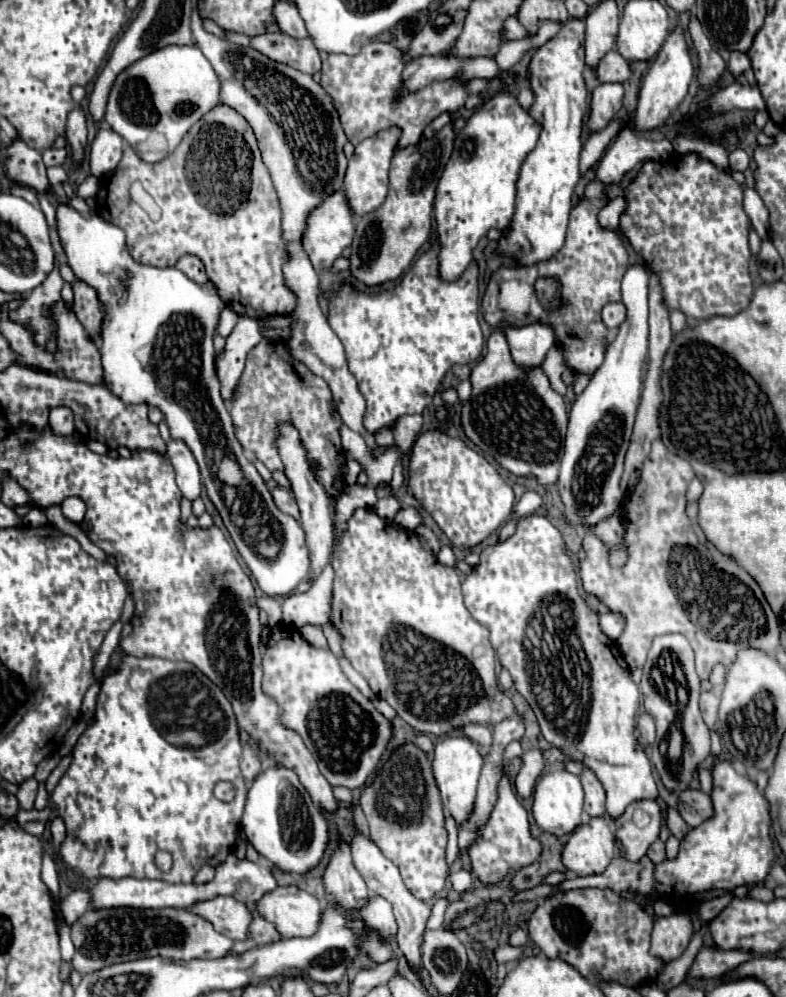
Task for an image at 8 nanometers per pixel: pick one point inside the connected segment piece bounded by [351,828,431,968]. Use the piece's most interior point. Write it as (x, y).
(380, 874)

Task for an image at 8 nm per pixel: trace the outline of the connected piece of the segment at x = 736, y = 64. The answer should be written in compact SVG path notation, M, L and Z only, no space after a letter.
M733 52L731 58L729 58L729 70L733 72L733 76L743 74L747 68L751 68L749 56L745 52Z

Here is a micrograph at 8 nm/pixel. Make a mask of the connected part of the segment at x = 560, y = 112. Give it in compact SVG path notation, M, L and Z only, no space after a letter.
M569 18L561 32L541 46L529 62L529 86L535 102L529 114L541 126L537 146L525 158L517 182L517 208L511 220L511 232L501 238L499 252L513 256L519 264L531 266L549 260L565 242L567 220L571 212L571 196L579 180L579 152L583 118L587 114L587 88L585 88L585 58L583 58L585 22Z

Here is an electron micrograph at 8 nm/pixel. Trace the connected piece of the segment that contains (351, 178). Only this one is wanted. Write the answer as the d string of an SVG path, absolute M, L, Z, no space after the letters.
M393 126L387 130L381 130L377 136L363 140L361 144L355 146L353 156L349 158L349 168L345 174L345 196L353 208L355 214L363 216L377 206L383 204L387 196L387 174L389 174L389 162L397 150L397 140L401 136L401 128Z

